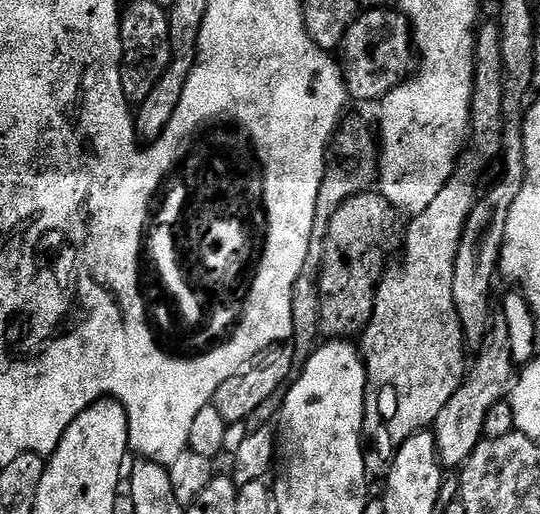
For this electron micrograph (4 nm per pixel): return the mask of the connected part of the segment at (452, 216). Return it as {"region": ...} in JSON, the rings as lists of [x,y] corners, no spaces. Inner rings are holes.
{"region":[[[491,20],[486,21],[484,25],[485,34],[478,30],[476,31],[475,49],[473,51],[473,99],[471,100],[471,120],[469,121],[471,145],[468,148],[462,149],[461,157],[458,158],[456,166],[453,167],[449,178],[445,181],[445,187],[441,189],[439,196],[435,196],[435,200],[431,200],[431,204],[427,204],[427,208],[423,212],[414,214],[408,219],[409,222],[407,222],[403,230],[403,250],[405,246],[405,255],[402,256],[401,263],[399,263],[398,266],[390,265],[385,273],[381,275],[381,282],[377,286],[377,295],[375,296],[375,304],[373,305],[373,315],[369,321],[369,325],[366,326],[363,331],[363,339],[365,338],[363,357],[367,375],[367,401],[365,404],[365,428],[363,434],[367,439],[367,445],[364,447],[365,468],[370,475],[379,473],[381,469],[382,473],[382,471],[392,463],[394,456],[397,454],[397,449],[413,434],[432,427],[439,416],[439,412],[443,412],[443,408],[447,408],[447,400],[451,400],[451,396],[455,396],[455,392],[461,387],[462,382],[465,381],[465,375],[467,373],[465,341],[467,341],[467,335],[463,328],[463,324],[459,320],[459,312],[455,312],[455,260],[459,252],[459,244],[463,236],[465,222],[469,219],[469,213],[473,211],[473,205],[477,203],[479,191],[482,189],[481,177],[484,176],[485,169],[489,166],[489,161],[491,161],[492,158],[494,161],[494,159],[500,155],[501,134],[505,131],[505,115],[501,112],[503,108],[503,92],[505,91],[505,69],[503,68],[501,27],[496,21],[492,22]]]}

